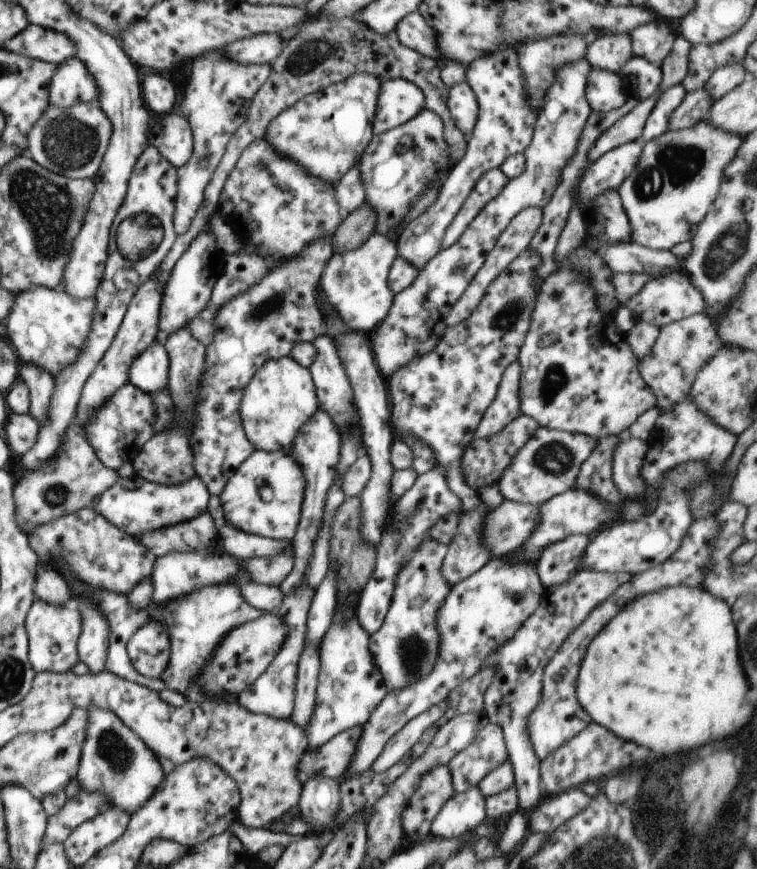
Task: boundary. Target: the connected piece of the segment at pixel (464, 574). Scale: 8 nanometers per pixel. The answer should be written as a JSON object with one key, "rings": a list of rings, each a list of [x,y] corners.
{"rings":[[[481,502],[481,508],[462,513],[458,532],[443,560],[441,573],[451,588],[478,572],[489,560],[489,550],[480,544],[480,528],[490,510]]]}

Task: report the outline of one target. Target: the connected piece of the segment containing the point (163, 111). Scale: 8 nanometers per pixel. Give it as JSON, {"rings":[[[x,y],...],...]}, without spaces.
{"rings":[[[152,74],[144,80],[144,84],[141,83],[141,91],[152,116],[164,116],[176,111],[176,88],[170,80]]]}

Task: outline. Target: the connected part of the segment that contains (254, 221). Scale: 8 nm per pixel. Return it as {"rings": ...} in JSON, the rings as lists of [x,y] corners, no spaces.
{"rings":[[[262,138],[254,140],[242,151],[220,193],[218,213],[239,236],[244,226],[246,234],[241,237],[243,242],[252,245],[256,255],[264,257],[265,260],[270,258],[274,265],[278,265],[282,260],[297,257],[308,243],[322,237],[332,237],[336,232],[344,215],[340,213],[335,199],[335,186],[332,188],[332,185],[311,177],[300,165],[280,156]]]}

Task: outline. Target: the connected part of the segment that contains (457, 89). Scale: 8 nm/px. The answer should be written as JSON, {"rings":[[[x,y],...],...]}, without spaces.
{"rings":[[[466,81],[449,88],[447,105],[457,129],[466,137],[470,136],[479,115],[479,106],[475,92]]]}

